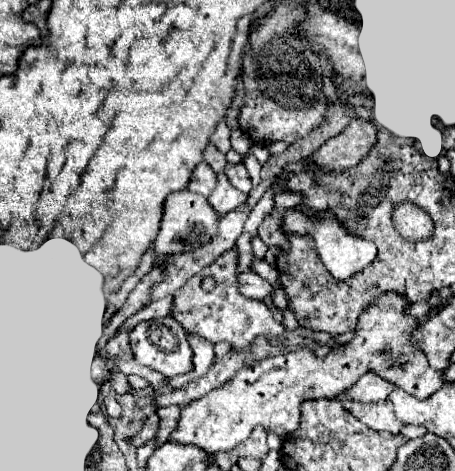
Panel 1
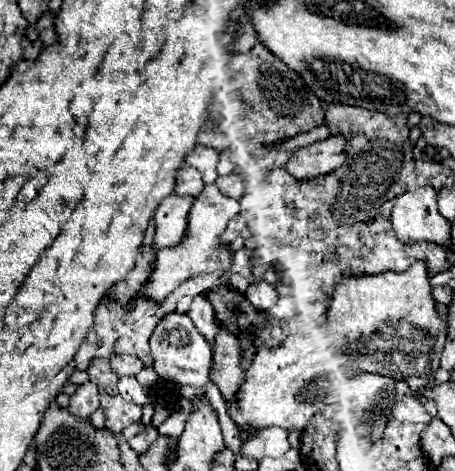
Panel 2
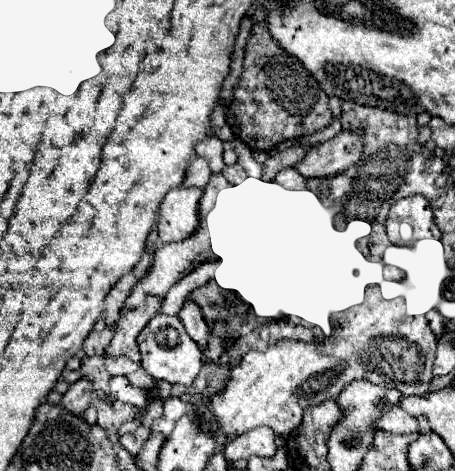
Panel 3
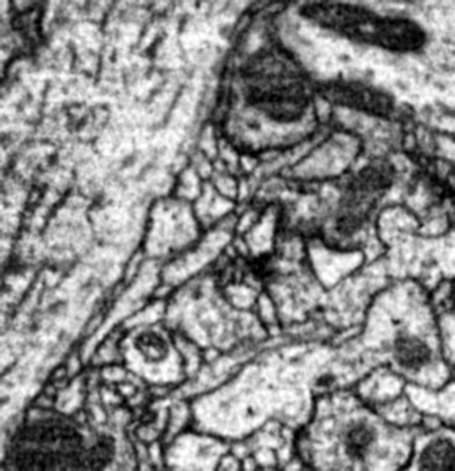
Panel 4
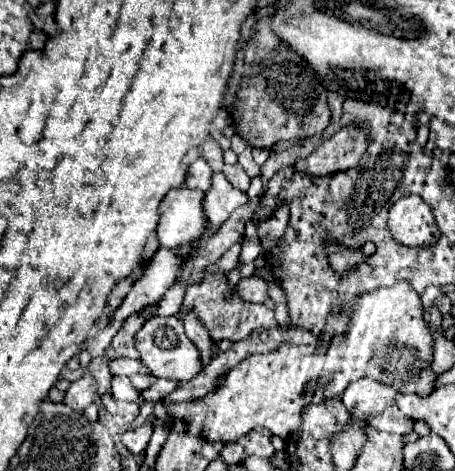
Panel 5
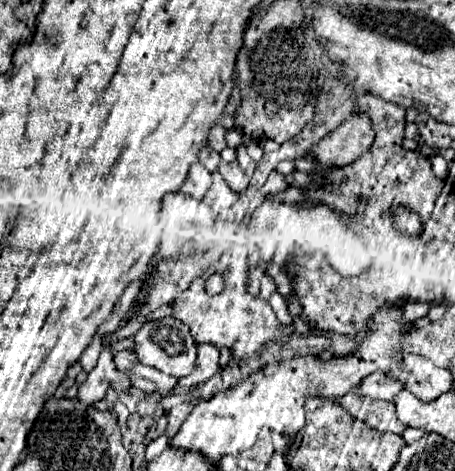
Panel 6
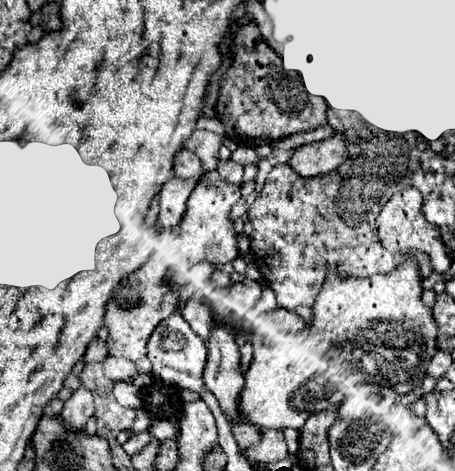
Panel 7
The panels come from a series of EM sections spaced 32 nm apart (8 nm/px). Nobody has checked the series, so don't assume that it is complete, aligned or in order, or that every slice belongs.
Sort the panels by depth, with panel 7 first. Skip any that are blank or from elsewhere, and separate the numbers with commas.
7, 2, 3, 5, 4, 1, 6

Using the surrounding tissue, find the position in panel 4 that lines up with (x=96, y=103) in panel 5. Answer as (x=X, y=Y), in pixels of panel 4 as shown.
(x=83, y=111)

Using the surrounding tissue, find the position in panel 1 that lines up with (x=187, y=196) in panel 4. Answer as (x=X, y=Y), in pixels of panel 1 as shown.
(x=200, y=188)

